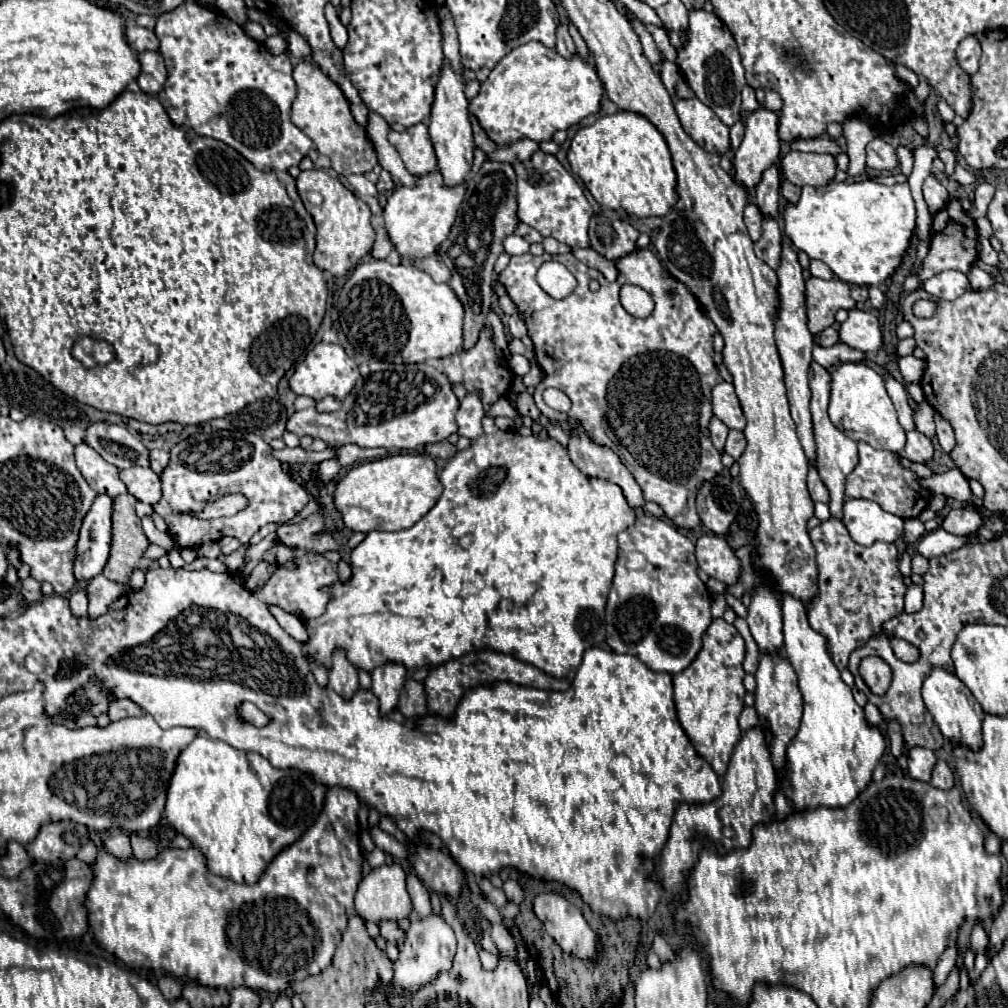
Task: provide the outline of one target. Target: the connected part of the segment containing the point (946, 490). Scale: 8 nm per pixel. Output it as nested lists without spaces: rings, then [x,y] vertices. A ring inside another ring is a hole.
[[[957,468],[943,474],[933,474],[931,478],[923,478],[923,484],[927,484],[927,488],[931,488],[931,492],[935,494],[945,494],[947,498],[971,502],[969,482]]]

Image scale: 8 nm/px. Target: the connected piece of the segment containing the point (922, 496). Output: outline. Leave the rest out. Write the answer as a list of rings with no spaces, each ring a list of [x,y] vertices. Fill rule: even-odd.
[[[859,442],[859,464],[847,476],[845,494],[847,498],[863,498],[877,502],[885,512],[891,512],[899,518],[917,518],[929,506],[931,498],[931,492],[923,488],[919,480],[921,478],[913,470],[901,466],[899,454],[875,450],[867,442]]]

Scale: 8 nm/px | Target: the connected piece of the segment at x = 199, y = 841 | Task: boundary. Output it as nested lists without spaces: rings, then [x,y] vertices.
[[[199,734],[177,758],[173,776],[167,786],[167,800],[161,814],[163,826],[171,826],[183,834],[205,856],[211,874],[231,878],[235,882],[255,882],[263,868],[287,844],[293,844],[313,824],[323,808],[327,788],[315,784],[311,776],[299,770],[277,770],[261,754],[237,750],[227,742],[211,740]]]

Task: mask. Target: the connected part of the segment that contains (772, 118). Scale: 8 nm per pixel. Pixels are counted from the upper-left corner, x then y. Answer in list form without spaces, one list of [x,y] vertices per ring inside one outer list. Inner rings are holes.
[[[759,106],[745,118],[745,136],[735,152],[733,168],[735,178],[747,188],[753,188],[763,170],[779,158],[779,118],[779,110],[773,112],[765,106]]]

